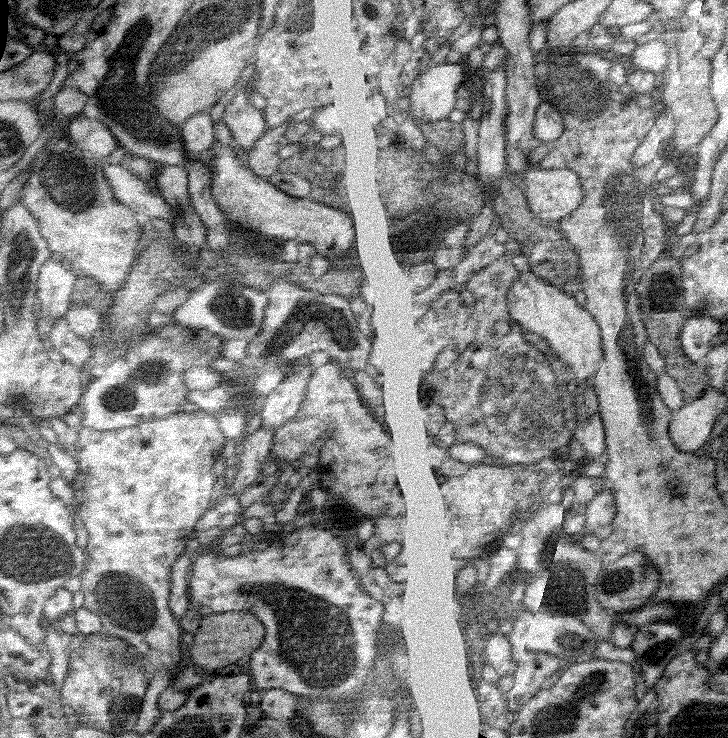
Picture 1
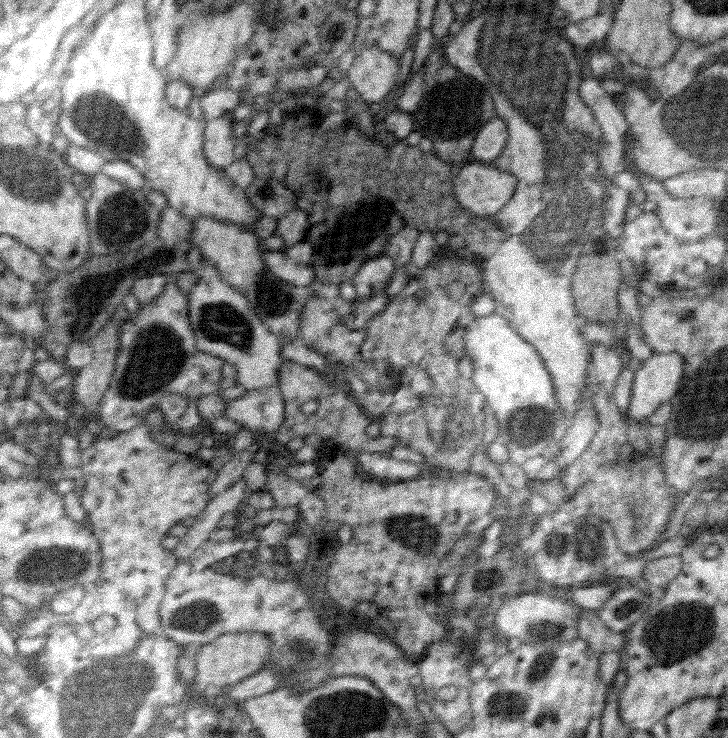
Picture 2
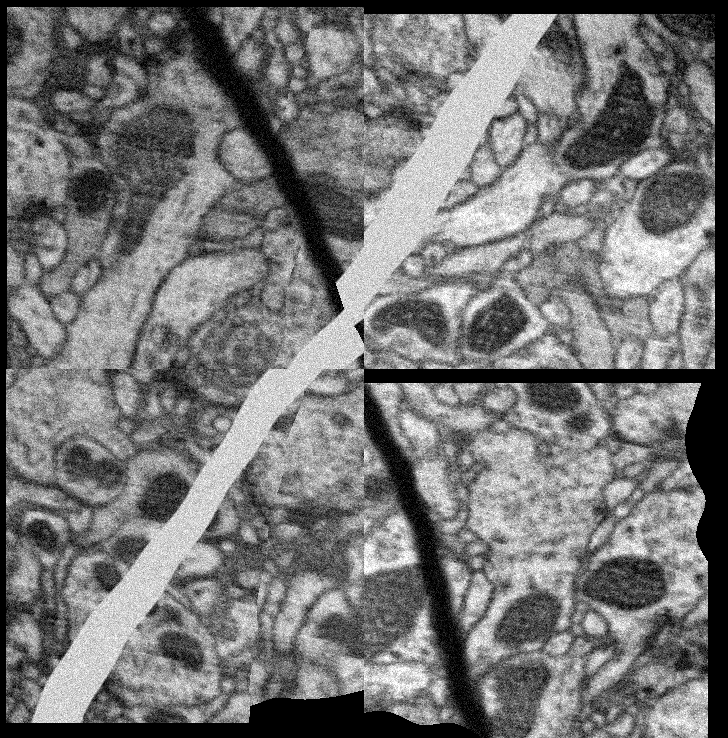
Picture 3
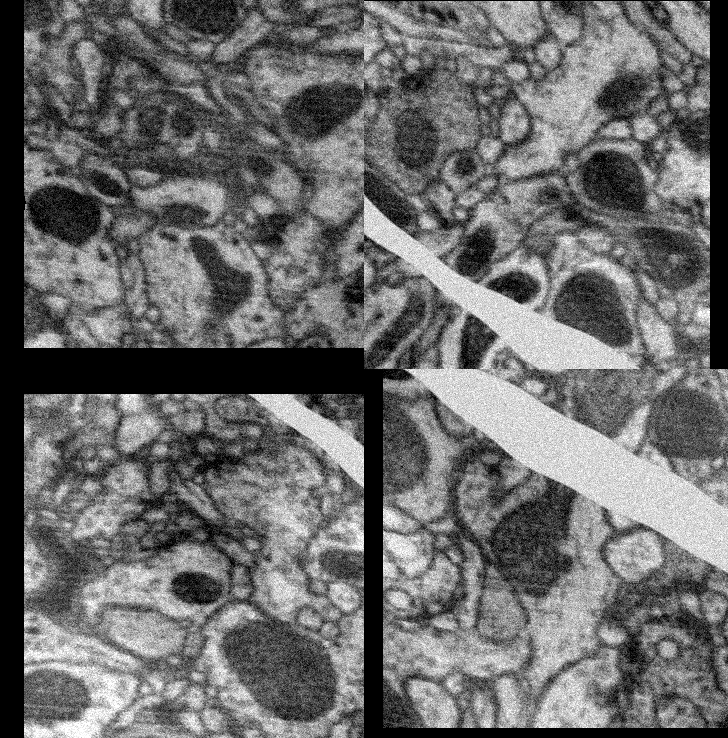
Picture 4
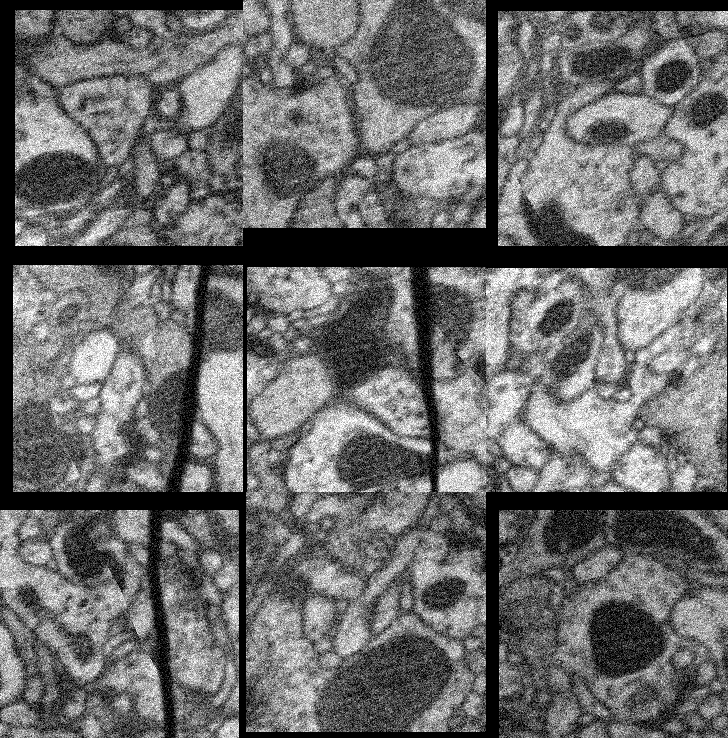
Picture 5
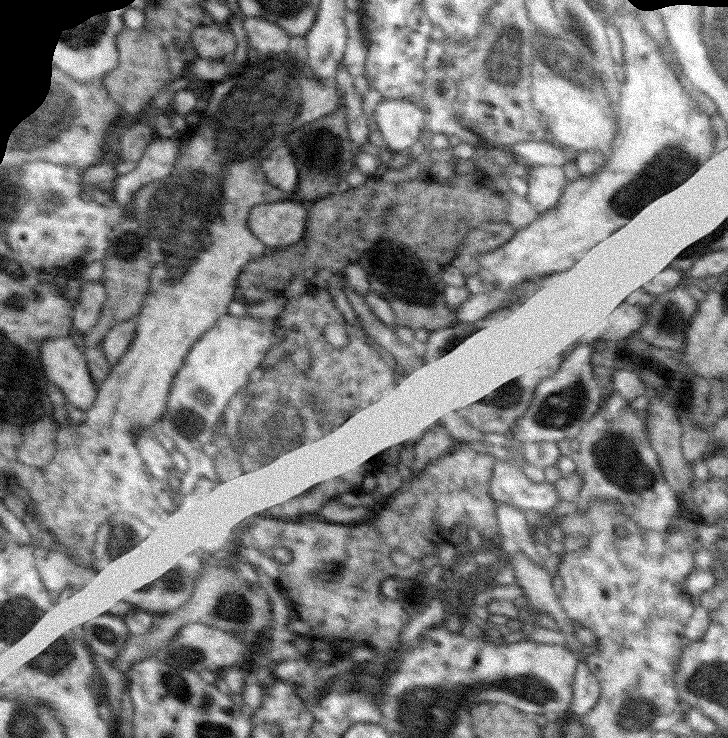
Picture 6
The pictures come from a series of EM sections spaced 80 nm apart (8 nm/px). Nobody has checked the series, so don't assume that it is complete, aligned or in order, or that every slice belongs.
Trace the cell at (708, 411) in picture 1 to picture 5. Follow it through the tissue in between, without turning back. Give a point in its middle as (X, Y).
(204, 93)

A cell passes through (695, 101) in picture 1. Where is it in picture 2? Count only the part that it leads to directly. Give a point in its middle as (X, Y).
(639, 28)

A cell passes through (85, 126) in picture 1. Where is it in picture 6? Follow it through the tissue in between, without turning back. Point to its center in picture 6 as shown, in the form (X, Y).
(714, 265)

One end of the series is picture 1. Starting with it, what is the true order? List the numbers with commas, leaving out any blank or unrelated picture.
1, 3, 6, 2, 4, 5

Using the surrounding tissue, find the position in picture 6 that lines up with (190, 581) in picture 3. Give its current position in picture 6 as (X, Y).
(225, 670)

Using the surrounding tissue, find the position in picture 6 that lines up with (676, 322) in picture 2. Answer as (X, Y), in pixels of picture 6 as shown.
(46, 303)

